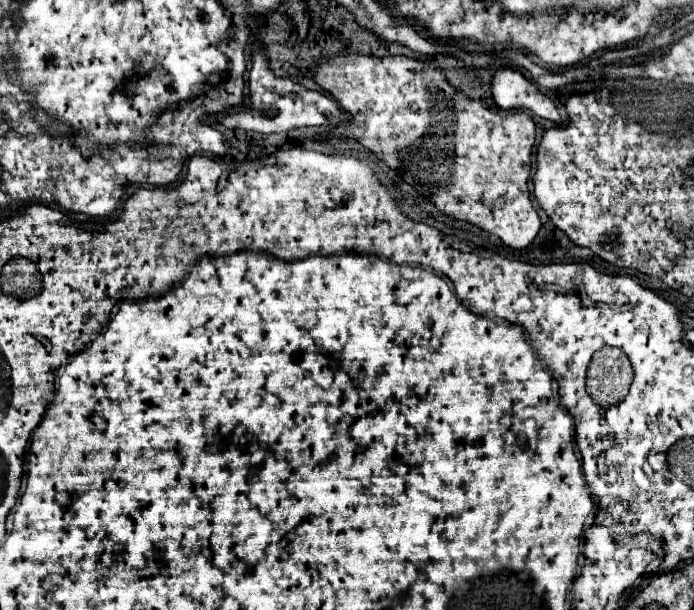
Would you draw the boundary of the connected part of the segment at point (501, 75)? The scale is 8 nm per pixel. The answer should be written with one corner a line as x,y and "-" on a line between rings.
501,67
495,71
491,79
491,91
495,103
501,109
513,109
513,111
529,109
539,117
561,123
555,103
547,95
543,95
533,81
529,81
523,73
511,67

